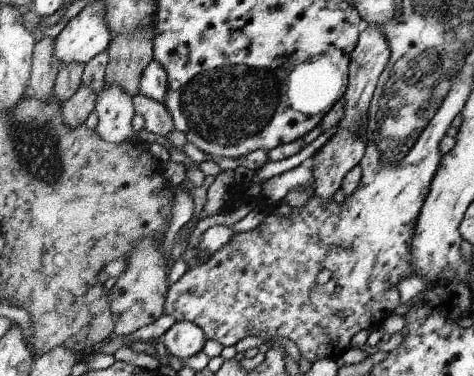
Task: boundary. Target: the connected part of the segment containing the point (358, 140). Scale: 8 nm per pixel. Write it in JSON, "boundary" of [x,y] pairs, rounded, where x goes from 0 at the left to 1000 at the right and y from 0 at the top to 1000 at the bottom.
{"boundary":[[[810,61],[776,64],[776,72],[759,85],[751,122],[738,144],[734,229],[724,255],[730,266],[726,306],[713,330],[711,351],[679,386],[656,426],[648,428],[648,439],[658,449],[658,468],[662,468],[658,495],[662,513],[679,521],[688,535],[703,537],[700,527],[713,511],[713,500],[719,500],[730,460],[768,420],[776,290],[789,261],[789,245],[795,245],[802,197],[810,191],[810,181],[823,165],[823,122],[802,80],[808,66]]]}

